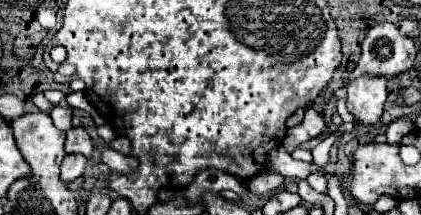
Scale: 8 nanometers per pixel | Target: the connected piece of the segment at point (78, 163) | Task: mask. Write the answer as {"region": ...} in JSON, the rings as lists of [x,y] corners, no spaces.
{"region":[[[70,154],[64,157],[62,162],[62,182],[70,184],[72,180],[76,180],[78,176],[82,176],[86,168],[86,158],[82,154]]]}

